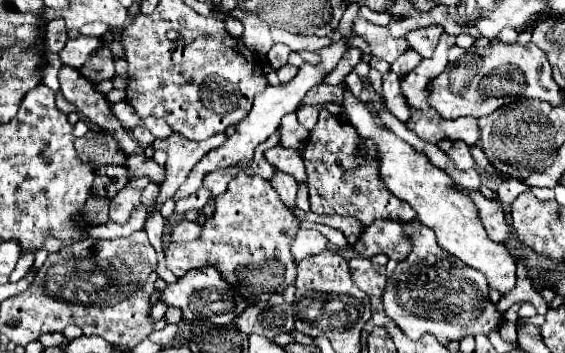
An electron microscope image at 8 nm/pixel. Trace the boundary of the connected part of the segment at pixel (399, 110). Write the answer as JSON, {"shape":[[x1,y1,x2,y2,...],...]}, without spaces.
{"shape":[[387,71,383,75,383,99,395,117,399,117,401,121,407,121,409,109,399,91,399,75,393,71]]}

